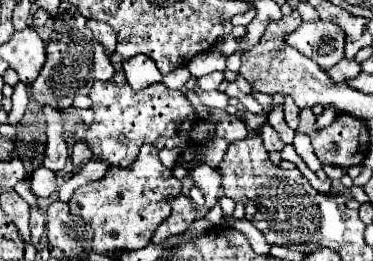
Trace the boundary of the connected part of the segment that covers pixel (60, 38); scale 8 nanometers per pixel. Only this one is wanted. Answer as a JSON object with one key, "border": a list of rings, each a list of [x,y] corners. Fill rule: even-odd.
{"border":[[[88,27],[68,33],[52,33],[46,49],[48,61],[40,71],[40,77],[30,87],[32,99],[40,107],[50,105],[54,109],[66,109],[72,105],[76,95],[88,95],[94,81],[108,81],[114,75],[114,67],[104,55],[104,47],[94,39]]]}

